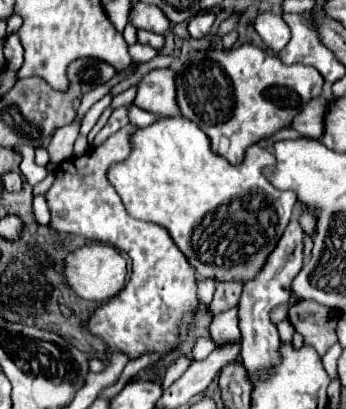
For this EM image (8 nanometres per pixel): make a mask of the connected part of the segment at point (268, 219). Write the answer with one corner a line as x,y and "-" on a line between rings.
163,117
133,135
131,157
109,169
109,181
131,217
167,229
173,243
187,257
201,279
245,283
255,277
259,269
263,269
297,203
293,191
279,191
271,185
271,181
267,181
263,169
271,165
275,165
273,153
269,149
261,149
259,145
247,149
243,163
231,165
211,151
209,137
193,121
187,121
185,117

